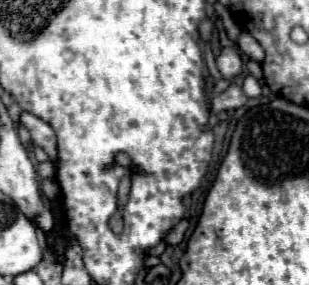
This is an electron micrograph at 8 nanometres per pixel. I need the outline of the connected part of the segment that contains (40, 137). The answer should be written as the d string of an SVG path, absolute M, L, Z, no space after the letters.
M26 111L20 113L20 123L30 131L32 143L42 147L48 153L50 161L54 163L56 161L56 135L54 135L54 129L46 121L42 121L40 117L36 117L32 113L26 113Z

